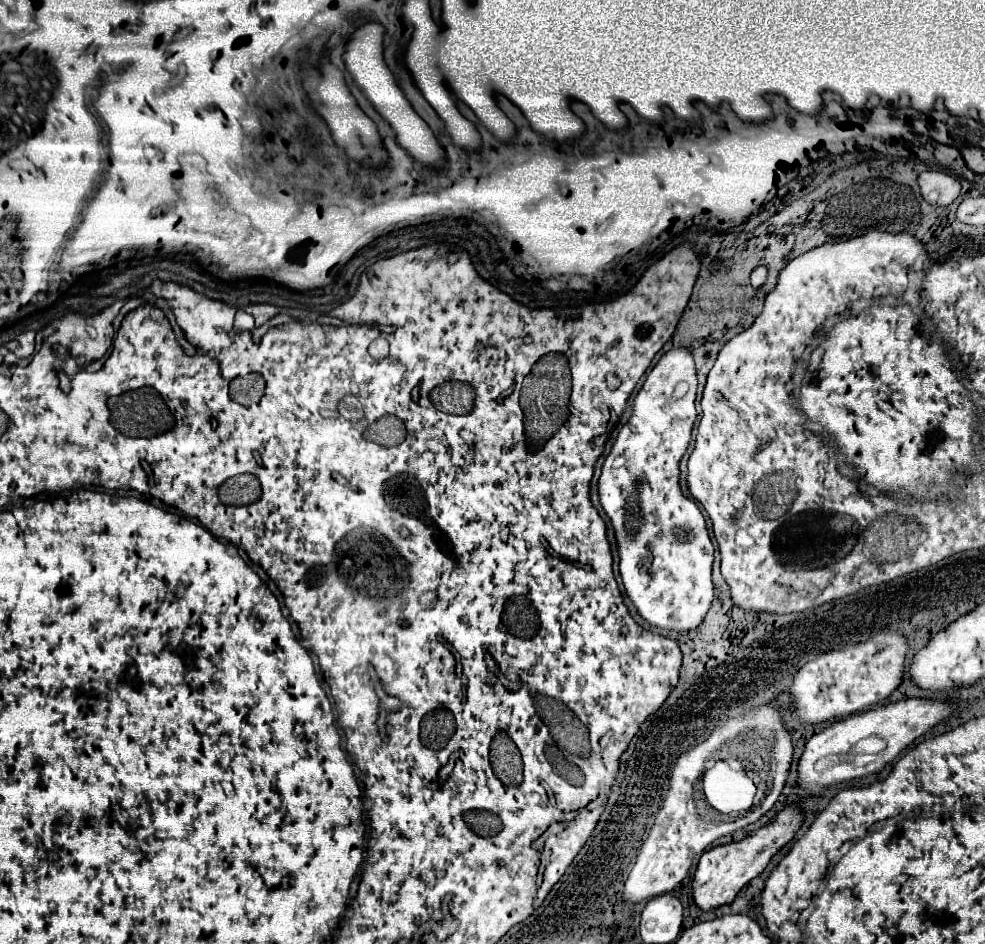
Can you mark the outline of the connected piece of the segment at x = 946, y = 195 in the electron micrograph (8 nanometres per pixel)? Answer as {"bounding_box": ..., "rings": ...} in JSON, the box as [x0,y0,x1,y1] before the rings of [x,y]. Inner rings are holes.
{"bounding_box":[918,172,960,206],"rings":[[[922,172],[918,176],[922,198],[932,206],[948,206],[960,196],[960,182],[944,172]]]}

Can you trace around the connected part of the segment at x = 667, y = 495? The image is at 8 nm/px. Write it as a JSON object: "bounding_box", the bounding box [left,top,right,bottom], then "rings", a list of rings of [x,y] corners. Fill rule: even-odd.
{"bounding_box":[598,348,714,630],"rings":[[[678,348],[664,354],[658,364],[652,368],[648,378],[642,384],[642,390],[634,398],[630,420],[620,428],[618,438],[608,454],[602,476],[598,482],[600,502],[610,516],[618,546],[620,546],[620,576],[626,588],[628,598],[638,608],[640,616],[656,628],[662,630],[694,630],[706,616],[710,602],[714,598],[714,586],[710,580],[712,574],[712,560],[714,560],[714,546],[708,536],[706,520],[698,508],[698,504],[686,498],[680,490],[680,460],[690,444],[692,428],[696,420],[696,368],[690,350]],[[638,496],[638,508],[642,526],[636,532],[622,528],[624,512],[628,510],[628,498]]]}

